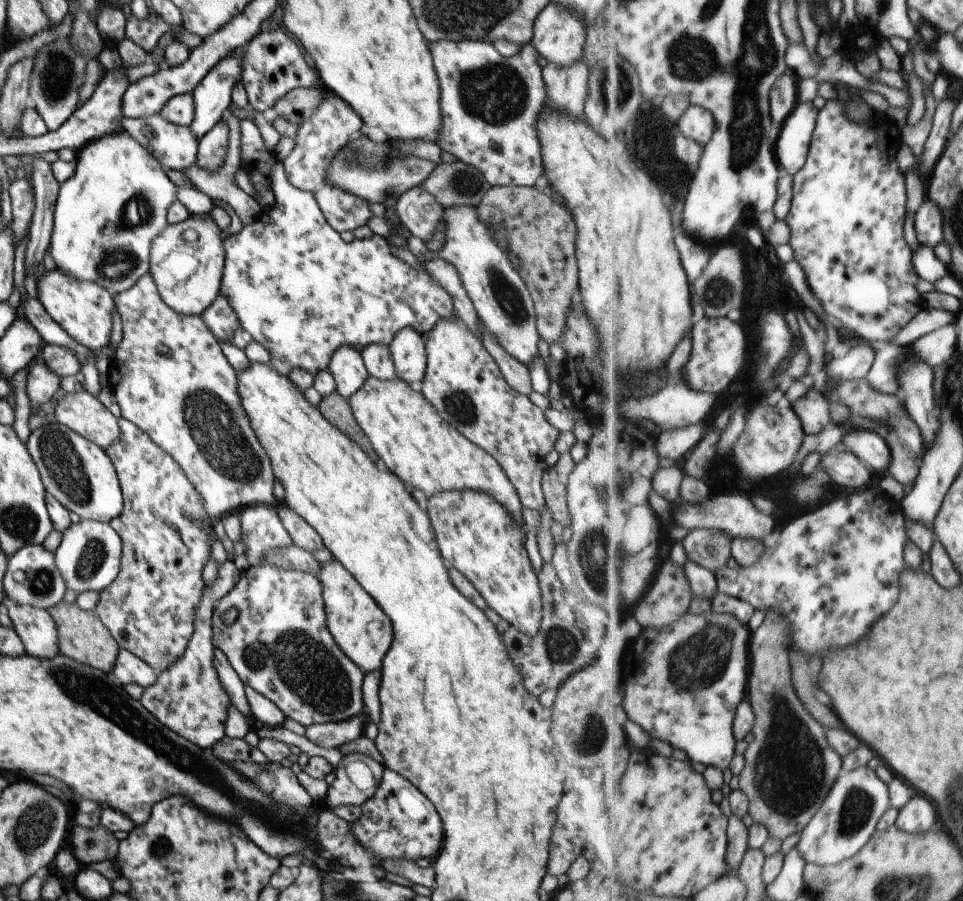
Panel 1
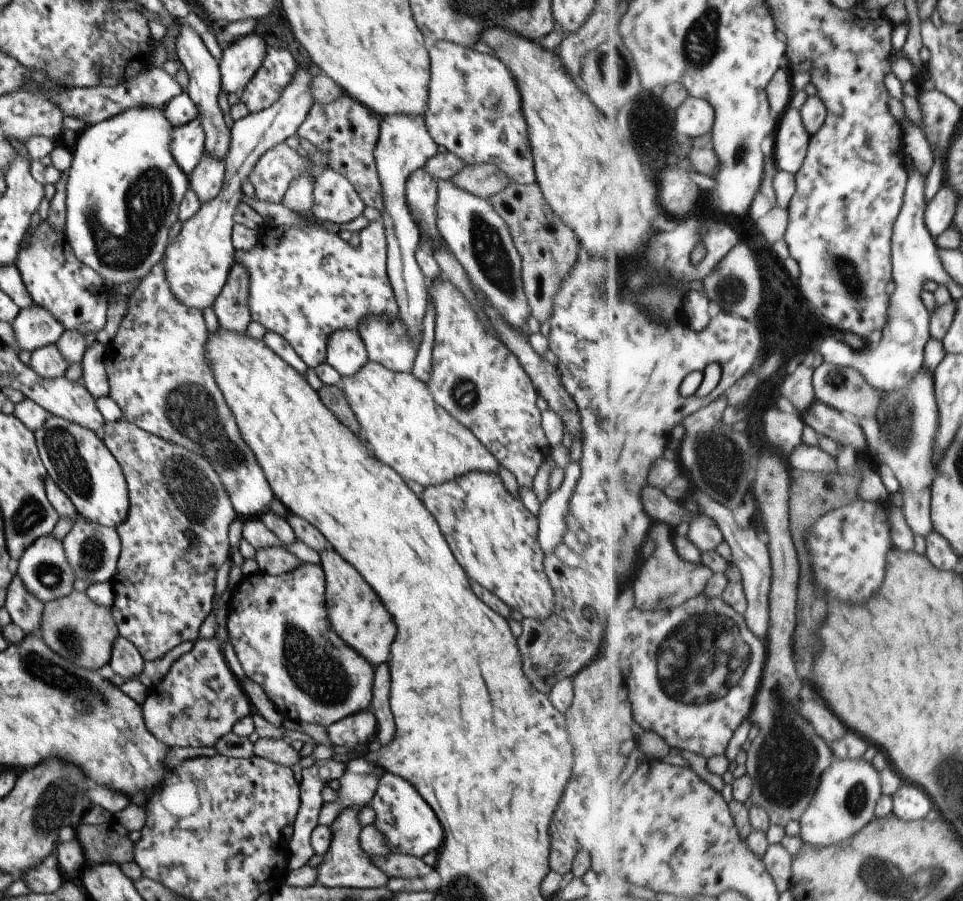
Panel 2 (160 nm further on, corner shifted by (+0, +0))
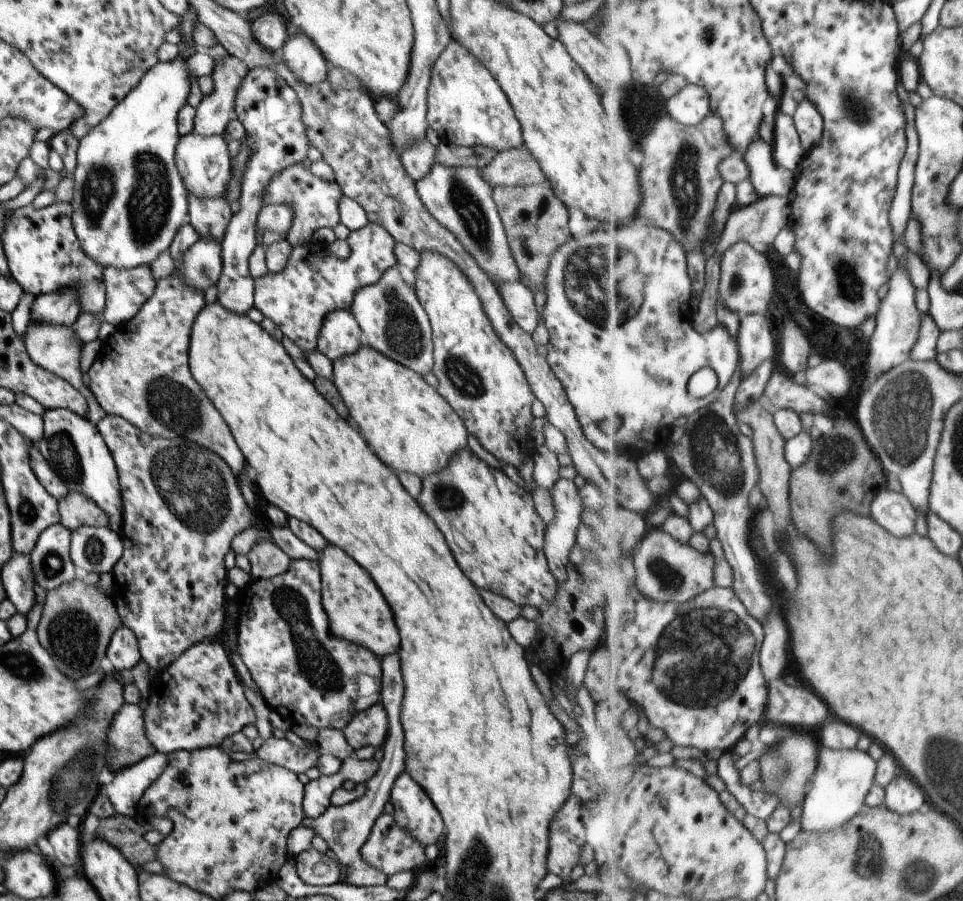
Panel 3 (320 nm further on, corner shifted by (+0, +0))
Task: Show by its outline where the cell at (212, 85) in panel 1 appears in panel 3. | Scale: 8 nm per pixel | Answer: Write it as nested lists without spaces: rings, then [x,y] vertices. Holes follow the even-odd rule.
[[[275,10],[261,12],[250,22],[252,35],[266,49],[277,50],[285,42],[285,18],[281,18]]]

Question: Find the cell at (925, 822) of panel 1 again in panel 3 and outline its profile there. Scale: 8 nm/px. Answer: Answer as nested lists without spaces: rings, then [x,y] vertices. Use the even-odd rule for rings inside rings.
[[[903,772],[898,774],[897,778],[890,782],[885,790],[884,804],[896,813],[908,815],[927,807],[925,806],[927,804],[925,792],[919,788],[917,782],[913,782]]]

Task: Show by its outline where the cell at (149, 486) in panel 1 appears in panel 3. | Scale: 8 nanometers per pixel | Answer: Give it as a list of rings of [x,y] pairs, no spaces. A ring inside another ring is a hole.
[[[105,415],[97,424],[105,446],[108,448],[113,459],[119,481],[121,495],[121,514],[122,522],[119,528],[119,535],[122,542],[122,555],[113,565],[112,574],[113,596],[115,608],[117,609],[121,625],[127,627],[135,635],[140,652],[141,660],[159,672],[167,668],[184,650],[191,645],[206,640],[208,636],[222,636],[225,627],[227,598],[224,596],[223,588],[227,583],[226,570],[223,566],[223,555],[230,549],[230,540],[241,531],[253,528],[255,513],[261,507],[254,506],[249,508],[239,491],[238,480],[231,472],[229,466],[213,451],[205,449],[204,446],[197,445],[196,442],[188,441],[187,438],[176,436],[175,438],[161,438],[145,434],[142,430],[136,429],[121,417]]]

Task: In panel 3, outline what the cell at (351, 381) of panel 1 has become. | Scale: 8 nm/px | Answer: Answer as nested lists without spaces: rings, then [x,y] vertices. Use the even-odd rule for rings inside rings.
[[[350,309],[327,313],[316,338],[316,349],[331,362],[351,354],[363,341],[362,332]]]

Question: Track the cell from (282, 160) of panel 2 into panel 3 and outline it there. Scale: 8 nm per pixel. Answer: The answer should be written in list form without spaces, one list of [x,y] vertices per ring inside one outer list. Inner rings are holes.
[[[296,164],[284,168],[271,179],[262,199],[265,205],[285,205],[292,210],[291,224],[285,240],[291,248],[309,242],[310,236],[321,227],[332,229],[338,222],[337,201],[343,195],[339,185],[334,181],[323,181],[305,170],[303,165]]]

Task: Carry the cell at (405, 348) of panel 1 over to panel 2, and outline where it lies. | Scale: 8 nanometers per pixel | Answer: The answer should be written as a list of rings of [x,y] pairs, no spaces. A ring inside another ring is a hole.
[[[392,114],[381,118],[378,139],[374,146],[374,161],[384,209],[380,219],[386,240],[386,275],[388,276],[401,322],[410,337],[421,336],[421,319],[427,308],[427,282],[414,259],[414,250],[419,246],[420,232],[414,223],[404,198],[404,184],[409,174],[422,167],[426,159],[436,153],[437,145],[427,130],[422,114]]]

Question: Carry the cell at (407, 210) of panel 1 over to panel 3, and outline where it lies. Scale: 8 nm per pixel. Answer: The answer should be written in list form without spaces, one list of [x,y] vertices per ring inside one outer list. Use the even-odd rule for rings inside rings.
[[[421,139],[402,148],[399,160],[405,172],[413,182],[427,174],[429,167],[435,162],[436,147],[427,139]]]

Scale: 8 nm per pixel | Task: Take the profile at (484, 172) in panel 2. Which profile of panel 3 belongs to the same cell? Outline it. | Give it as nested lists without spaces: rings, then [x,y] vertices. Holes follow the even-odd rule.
[[[523,144],[517,149],[502,150],[482,169],[483,180],[493,188],[495,185],[524,187],[544,184],[546,178],[539,163]]]

